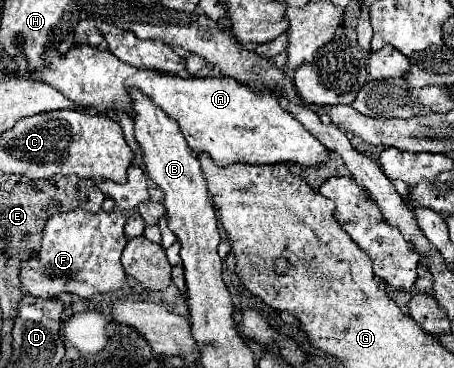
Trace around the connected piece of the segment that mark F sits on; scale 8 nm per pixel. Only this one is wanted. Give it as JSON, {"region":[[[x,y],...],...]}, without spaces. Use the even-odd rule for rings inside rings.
{"region":[[[73,210],[49,218],[43,234],[43,244],[37,258],[21,264],[21,290],[37,298],[55,298],[61,292],[71,292],[89,298],[95,292],[117,290],[125,282],[121,252],[125,248],[125,216],[119,212],[85,214]]]}

